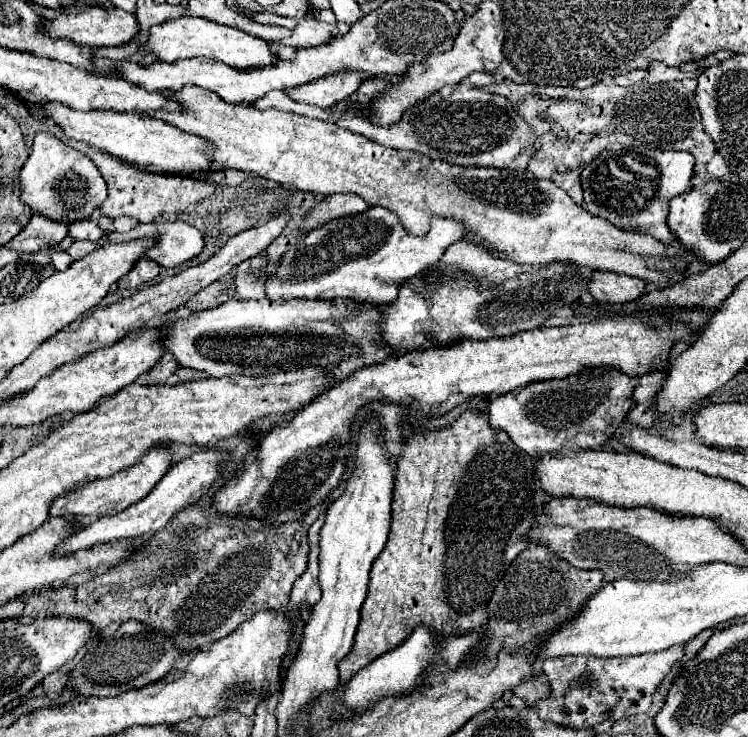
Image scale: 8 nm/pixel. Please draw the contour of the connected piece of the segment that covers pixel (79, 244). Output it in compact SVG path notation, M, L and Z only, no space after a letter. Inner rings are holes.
M74 241L74 243L66 249L66 253L68 253L72 259L80 259L80 257L92 253L96 247L98 247L98 245L92 243L92 241Z

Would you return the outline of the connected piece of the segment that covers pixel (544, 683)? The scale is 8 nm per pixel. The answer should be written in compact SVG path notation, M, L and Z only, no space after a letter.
M538 673L536 677L520 683L516 689L512 689L512 693L516 697L520 697L522 701L526 701L528 705L534 705L540 699L546 699L550 695L550 683L544 677L544 673Z

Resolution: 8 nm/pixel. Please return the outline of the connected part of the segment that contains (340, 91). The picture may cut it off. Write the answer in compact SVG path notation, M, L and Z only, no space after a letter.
M338 73L338 75L328 75L322 79L316 79L312 83L288 89L286 95L298 103L308 103L316 107L332 107L338 101L350 97L360 83L368 75L364 73Z

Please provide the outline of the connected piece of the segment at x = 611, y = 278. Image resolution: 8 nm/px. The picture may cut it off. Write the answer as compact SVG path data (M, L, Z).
M594 271L592 281L588 283L588 291L596 303L628 303L636 301L646 289L646 283L638 277L610 273L610 271Z

